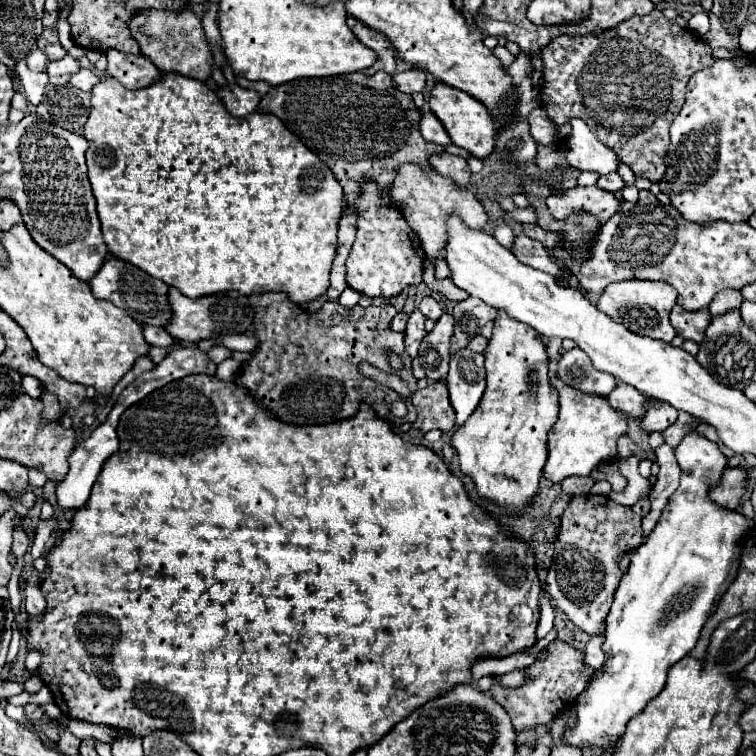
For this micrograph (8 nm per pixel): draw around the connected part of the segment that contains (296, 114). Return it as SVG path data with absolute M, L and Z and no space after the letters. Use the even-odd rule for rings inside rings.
M353 72L329 78L301 78L283 86L273 86L263 96L259 110L281 118L281 122L331 168L343 186L347 204L339 218L337 254L331 268L331 286L327 290L327 296L337 300L347 288L345 260L355 238L355 222L359 216L357 198L361 194L361 186L375 182L381 192L381 204L391 206L391 184L397 168L403 164L431 168L429 156L443 154L445 150L443 146L435 146L421 136L419 108L413 104L411 94L397 90L391 76L385 72L377 72L373 76Z

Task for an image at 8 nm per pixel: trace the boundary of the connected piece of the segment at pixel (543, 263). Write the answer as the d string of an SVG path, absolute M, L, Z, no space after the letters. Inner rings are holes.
M519 234L515 238L515 246L513 246L513 254L517 256L519 262L537 268L541 272L553 274L557 278L571 278L571 272L567 272L565 268L561 268L557 262L551 260L547 248L541 242L535 242L531 238L527 238L525 234Z

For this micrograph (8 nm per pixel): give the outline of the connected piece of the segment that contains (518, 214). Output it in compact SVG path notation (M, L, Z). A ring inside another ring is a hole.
M511 196L507 198L501 198L499 200L501 206L509 212L509 216L515 220L515 222L521 222L521 224L533 224L537 222L537 210L533 206L527 206L527 208L517 208L511 200Z

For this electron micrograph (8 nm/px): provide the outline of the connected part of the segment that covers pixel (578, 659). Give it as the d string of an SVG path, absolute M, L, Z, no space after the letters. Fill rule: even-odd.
M555 638L547 648L543 648L541 656L543 660L537 660L525 668L525 684L519 688L501 686L499 676L493 676L493 686L489 692L511 716L515 730L533 730L537 726L549 726L559 712L563 712L577 700L577 696L585 690L593 674L593 668L585 664L585 652L559 638Z

